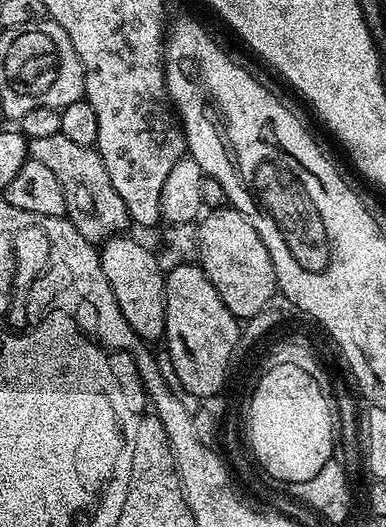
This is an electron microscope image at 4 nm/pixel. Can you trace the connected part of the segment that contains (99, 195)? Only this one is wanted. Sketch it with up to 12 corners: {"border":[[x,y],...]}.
{"border":[[62,132],[28,152],[56,174],[84,238],[127,231],[130,215],[97,147]]}

